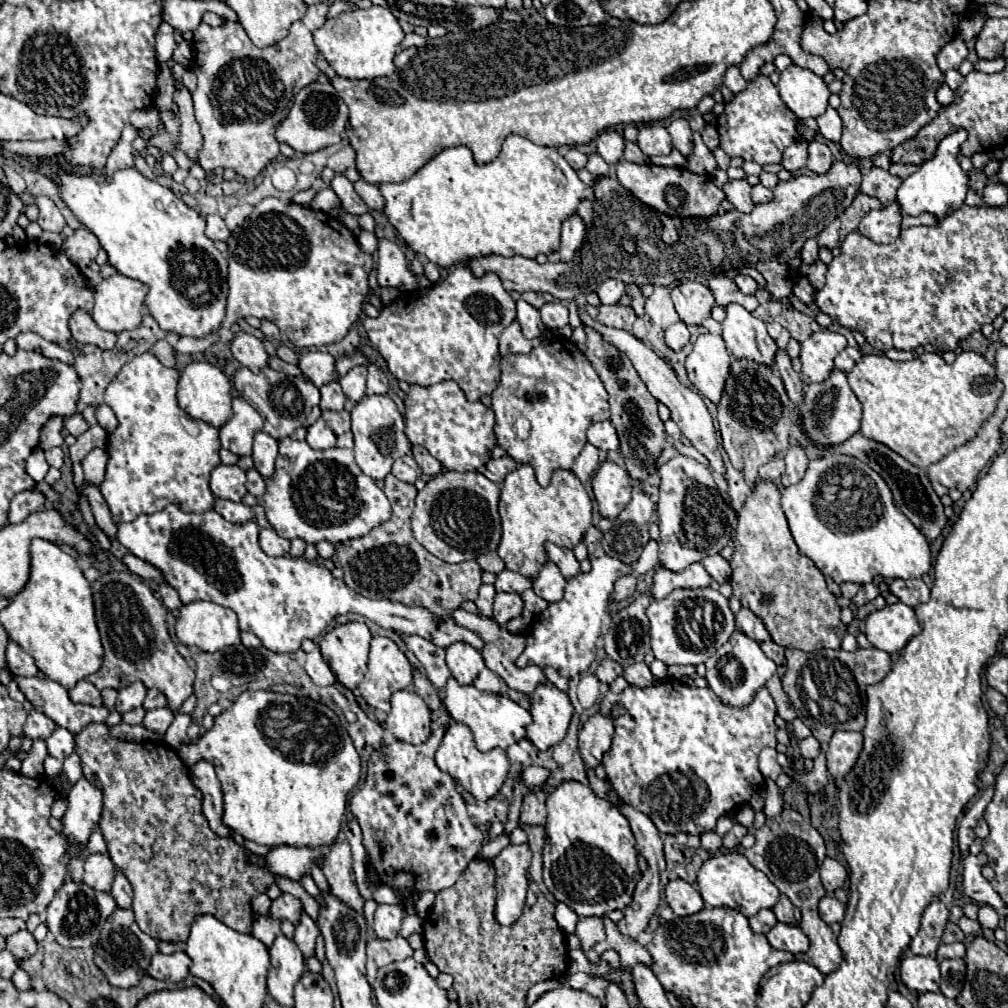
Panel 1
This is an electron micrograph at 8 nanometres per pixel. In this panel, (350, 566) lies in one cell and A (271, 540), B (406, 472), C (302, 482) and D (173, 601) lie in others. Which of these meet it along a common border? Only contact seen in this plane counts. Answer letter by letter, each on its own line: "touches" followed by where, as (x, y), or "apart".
A: apart
B: touches (401, 479)
C: touches (377, 526)
D: apart

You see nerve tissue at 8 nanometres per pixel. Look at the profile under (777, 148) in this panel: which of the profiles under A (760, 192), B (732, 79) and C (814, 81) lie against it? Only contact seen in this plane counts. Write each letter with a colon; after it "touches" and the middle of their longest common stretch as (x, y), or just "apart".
A: apart
B: touches (743, 90)
C: touches (785, 103)

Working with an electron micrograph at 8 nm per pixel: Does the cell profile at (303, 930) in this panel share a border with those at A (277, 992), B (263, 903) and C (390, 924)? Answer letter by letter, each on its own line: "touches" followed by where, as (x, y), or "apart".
A: touches (299, 948)
B: apart
C: apart

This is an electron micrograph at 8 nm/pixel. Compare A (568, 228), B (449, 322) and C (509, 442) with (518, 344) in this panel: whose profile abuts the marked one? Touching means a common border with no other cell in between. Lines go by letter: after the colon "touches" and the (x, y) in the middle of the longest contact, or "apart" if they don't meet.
A: apart
B: touches (500, 335)
C: touches (517, 353)

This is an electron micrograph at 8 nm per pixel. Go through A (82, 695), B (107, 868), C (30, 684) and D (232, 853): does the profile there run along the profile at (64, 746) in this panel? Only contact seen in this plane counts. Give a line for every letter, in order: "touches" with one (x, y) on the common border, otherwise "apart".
A: apart
B: apart
C: touches (66, 729)
D: touches (74, 742)

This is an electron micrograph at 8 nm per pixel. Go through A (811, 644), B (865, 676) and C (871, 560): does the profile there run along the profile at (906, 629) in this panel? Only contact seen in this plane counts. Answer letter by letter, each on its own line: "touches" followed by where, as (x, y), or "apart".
A: apart
B: touches (883, 650)
C: apart

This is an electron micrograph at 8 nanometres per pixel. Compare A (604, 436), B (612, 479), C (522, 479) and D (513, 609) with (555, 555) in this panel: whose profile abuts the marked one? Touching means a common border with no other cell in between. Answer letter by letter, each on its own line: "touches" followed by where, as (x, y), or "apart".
A: apart
B: apart
C: touches (555, 545)
D: apart

